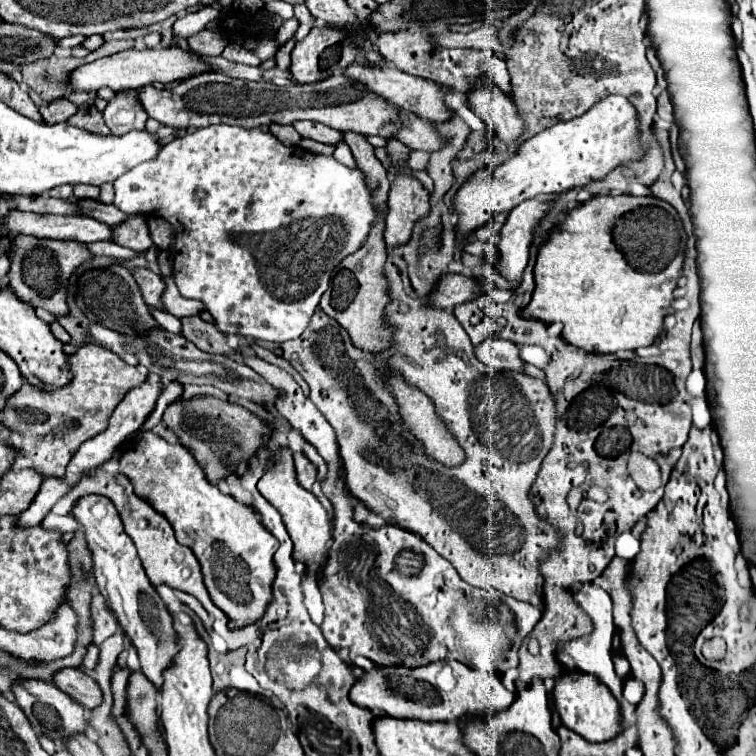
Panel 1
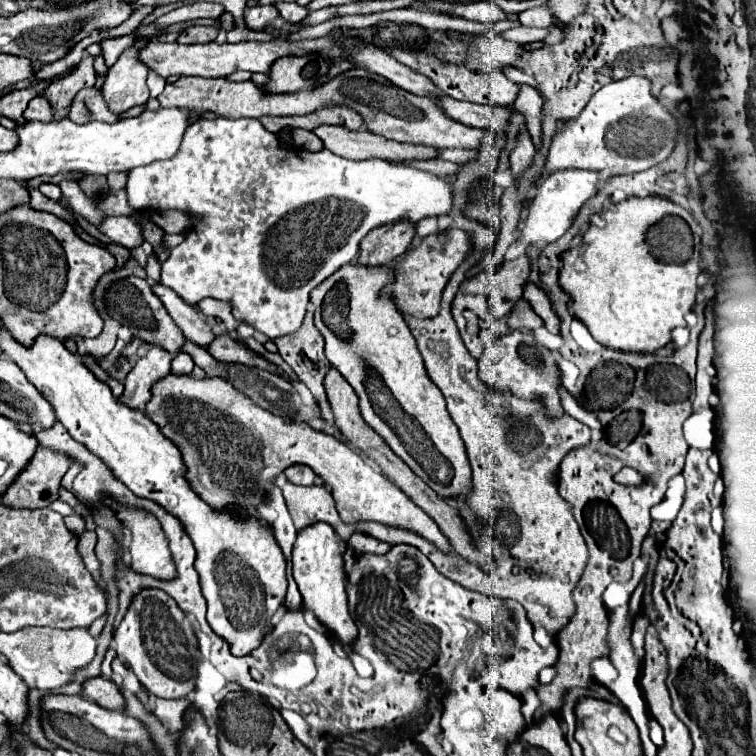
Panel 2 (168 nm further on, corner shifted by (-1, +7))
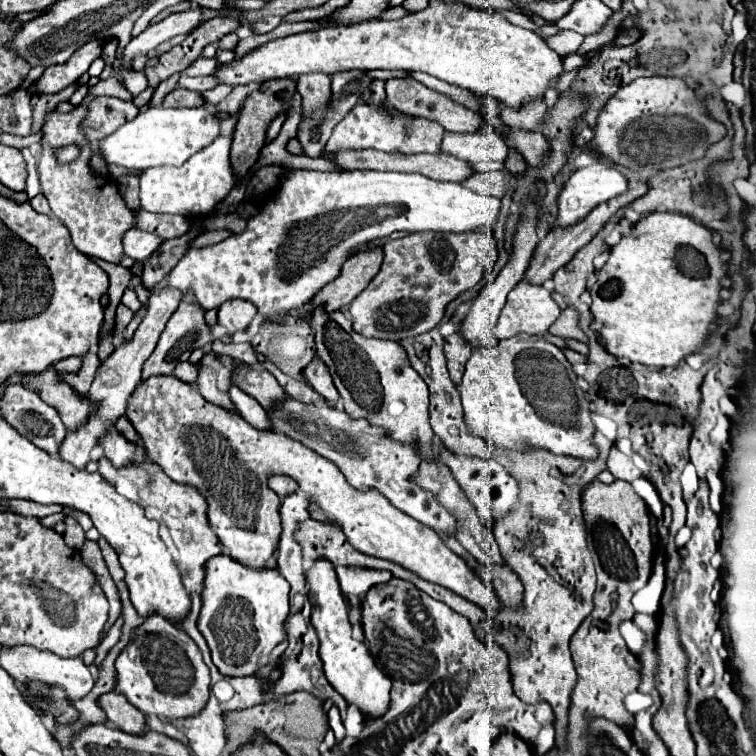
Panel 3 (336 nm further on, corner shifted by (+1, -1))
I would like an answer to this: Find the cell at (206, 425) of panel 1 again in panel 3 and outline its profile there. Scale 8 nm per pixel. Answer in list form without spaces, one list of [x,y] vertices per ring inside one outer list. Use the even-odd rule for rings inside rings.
[[[171,376],[143,380],[133,390],[133,396],[129,396],[125,416],[141,436],[151,462],[159,464],[175,482],[201,490],[209,502],[211,530],[219,536],[225,554],[233,560],[257,570],[271,566],[269,560],[279,544],[281,522],[277,514],[277,494],[267,488],[267,478],[269,474],[283,474],[293,478],[299,488],[341,526],[347,540],[359,552],[395,562],[427,582],[449,588],[457,596],[481,606],[493,618],[499,614],[501,604],[493,586],[481,580],[461,556],[451,552],[431,528],[393,508],[379,492],[359,492],[351,488],[335,464],[285,434],[261,432],[241,416],[207,402],[193,384]]]

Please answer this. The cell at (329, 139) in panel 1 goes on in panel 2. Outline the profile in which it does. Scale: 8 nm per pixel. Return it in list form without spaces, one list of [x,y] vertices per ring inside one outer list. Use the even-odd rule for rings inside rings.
[[[321,124],[313,130],[325,144],[327,150],[351,158],[351,160],[367,160],[367,158],[381,158],[381,160],[427,160],[435,158],[435,148],[429,146],[415,146],[415,144],[401,144],[377,136],[373,132],[351,132],[343,126],[329,126]]]

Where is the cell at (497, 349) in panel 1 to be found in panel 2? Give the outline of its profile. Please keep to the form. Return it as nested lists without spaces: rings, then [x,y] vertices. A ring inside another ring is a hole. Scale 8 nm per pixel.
[[[511,332],[507,336],[501,336],[499,340],[493,340],[483,356],[479,358],[479,370],[481,378],[493,388],[493,390],[509,390],[521,398],[543,398],[547,412],[557,416],[563,412],[559,394],[557,394],[557,384],[559,384],[559,372],[557,372],[557,362],[555,356],[541,344],[533,340],[531,332]]]

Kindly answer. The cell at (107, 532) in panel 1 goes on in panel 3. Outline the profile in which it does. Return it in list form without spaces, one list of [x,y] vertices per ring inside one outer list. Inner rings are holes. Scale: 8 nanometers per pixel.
[[[153,614],[133,630],[131,642],[117,658],[115,668],[117,690],[143,714],[155,714],[161,720],[189,718],[209,700],[211,676],[197,644],[163,616]]]

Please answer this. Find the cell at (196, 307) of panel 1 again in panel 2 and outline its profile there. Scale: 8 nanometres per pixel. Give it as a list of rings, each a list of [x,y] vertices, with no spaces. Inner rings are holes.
[[[205,298],[205,300],[201,300],[197,306],[199,306],[199,310],[201,310],[203,314],[223,320],[223,322],[227,324],[227,330],[229,330],[229,332],[233,332],[233,330],[239,326],[239,320],[235,320],[235,318],[231,316],[231,306],[229,306],[227,302],[223,302],[223,300]]]

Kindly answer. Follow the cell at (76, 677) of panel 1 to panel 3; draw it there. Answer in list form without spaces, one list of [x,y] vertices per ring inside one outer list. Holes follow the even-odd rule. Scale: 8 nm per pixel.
[[[109,692],[103,694],[99,698],[99,706],[105,710],[109,722],[117,724],[119,730],[129,732],[129,734],[143,734],[145,732],[145,716],[133,708],[125,696],[117,694],[117,692]]]

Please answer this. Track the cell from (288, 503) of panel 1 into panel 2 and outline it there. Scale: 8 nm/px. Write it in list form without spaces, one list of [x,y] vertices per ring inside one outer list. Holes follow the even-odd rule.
[[[309,524],[307,528],[297,532],[297,540],[293,544],[293,578],[303,596],[303,606],[313,610],[317,620],[341,640],[351,644],[357,634],[357,626],[349,614],[347,594],[345,594],[345,570],[343,570],[343,544],[337,542],[335,530],[331,524]]]

